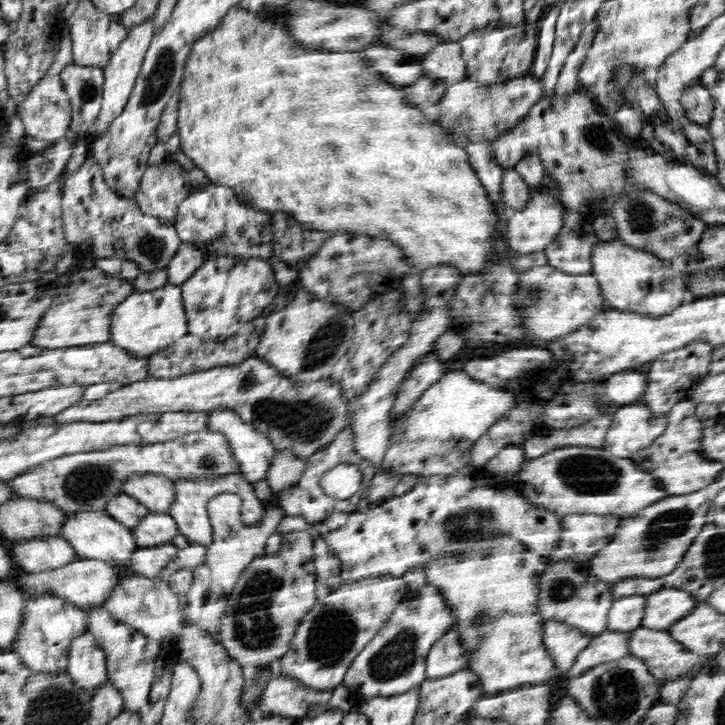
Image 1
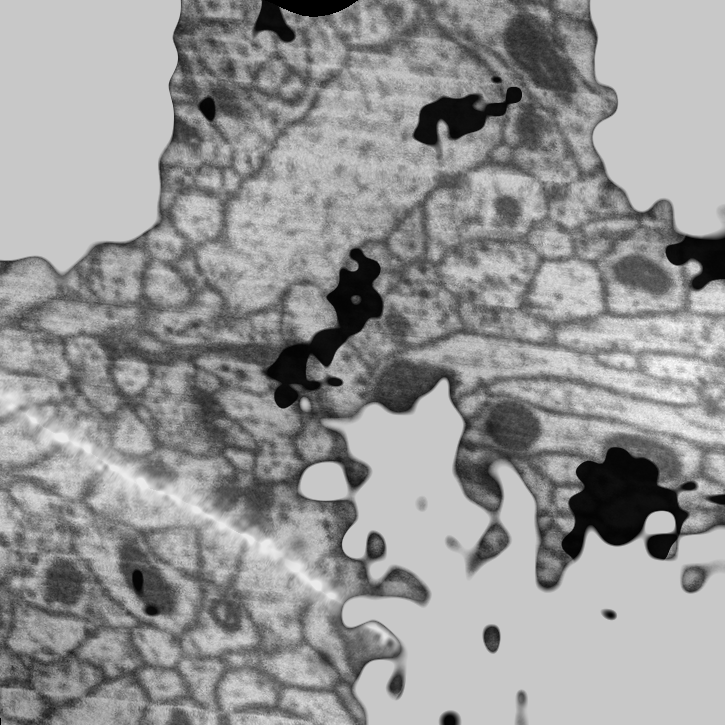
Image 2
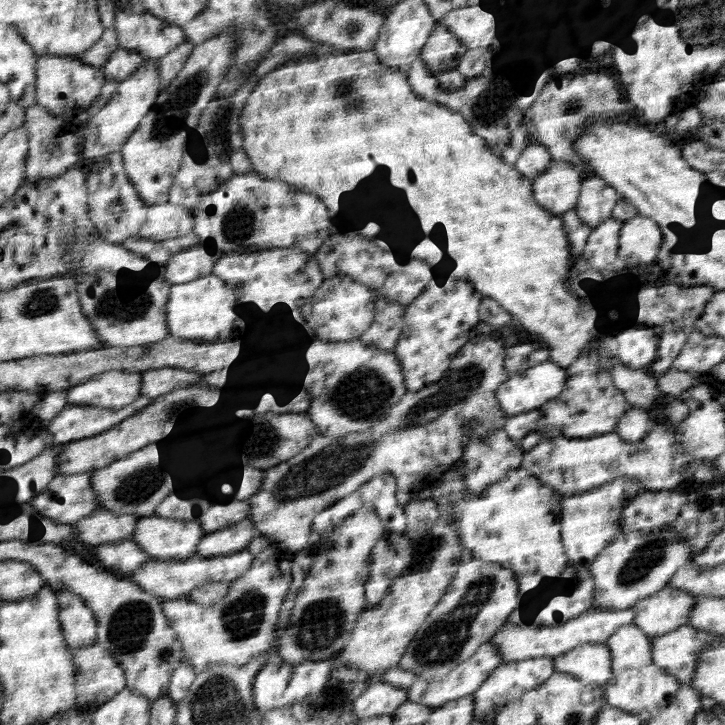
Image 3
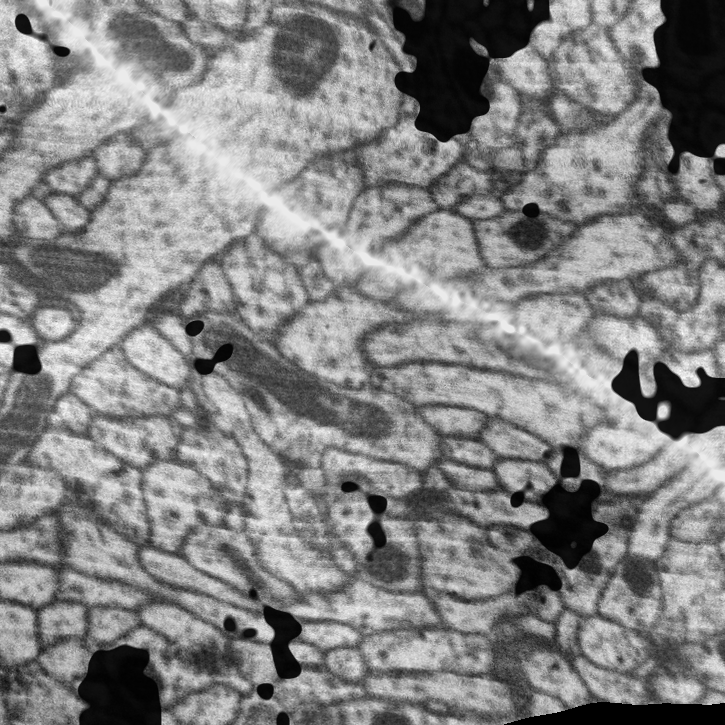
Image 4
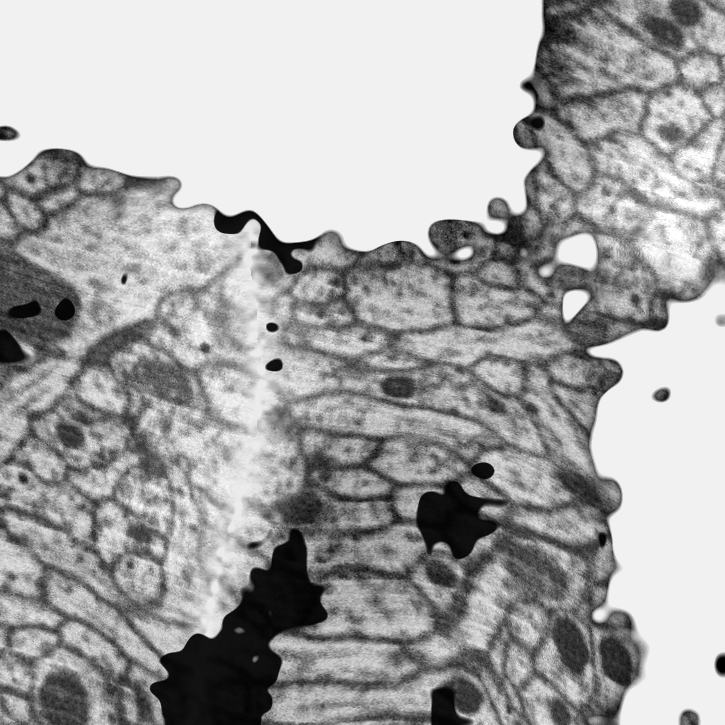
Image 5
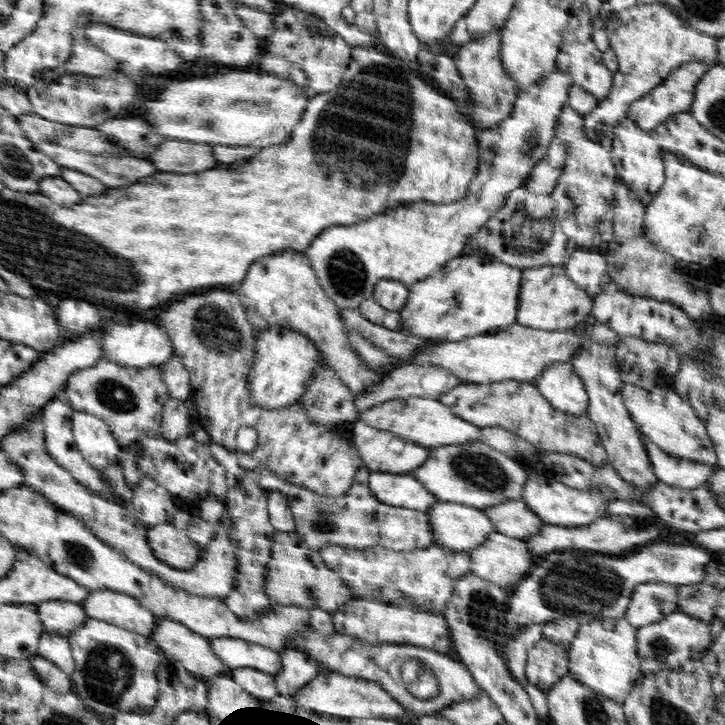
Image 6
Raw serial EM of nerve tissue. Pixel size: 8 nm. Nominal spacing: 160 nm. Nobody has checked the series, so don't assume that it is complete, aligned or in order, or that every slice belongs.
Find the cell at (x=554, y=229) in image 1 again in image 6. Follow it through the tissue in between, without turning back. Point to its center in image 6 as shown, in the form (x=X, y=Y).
(x=186, y=157)

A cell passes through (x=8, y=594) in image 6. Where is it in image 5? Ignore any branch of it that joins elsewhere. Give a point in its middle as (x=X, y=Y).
(x=2, y=608)

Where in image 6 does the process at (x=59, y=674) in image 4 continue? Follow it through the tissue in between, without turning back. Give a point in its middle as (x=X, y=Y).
(x=54, y=647)

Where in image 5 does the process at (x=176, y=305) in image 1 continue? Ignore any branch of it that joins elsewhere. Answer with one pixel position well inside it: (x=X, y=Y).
(x=411, y=299)

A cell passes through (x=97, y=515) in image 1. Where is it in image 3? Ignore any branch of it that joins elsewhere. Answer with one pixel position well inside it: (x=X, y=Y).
(x=163, y=538)

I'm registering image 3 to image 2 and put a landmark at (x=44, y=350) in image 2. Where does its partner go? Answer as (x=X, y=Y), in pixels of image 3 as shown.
(x=715, y=312)

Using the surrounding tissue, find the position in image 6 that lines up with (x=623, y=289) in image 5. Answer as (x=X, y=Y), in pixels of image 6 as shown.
(x=687, y=278)

